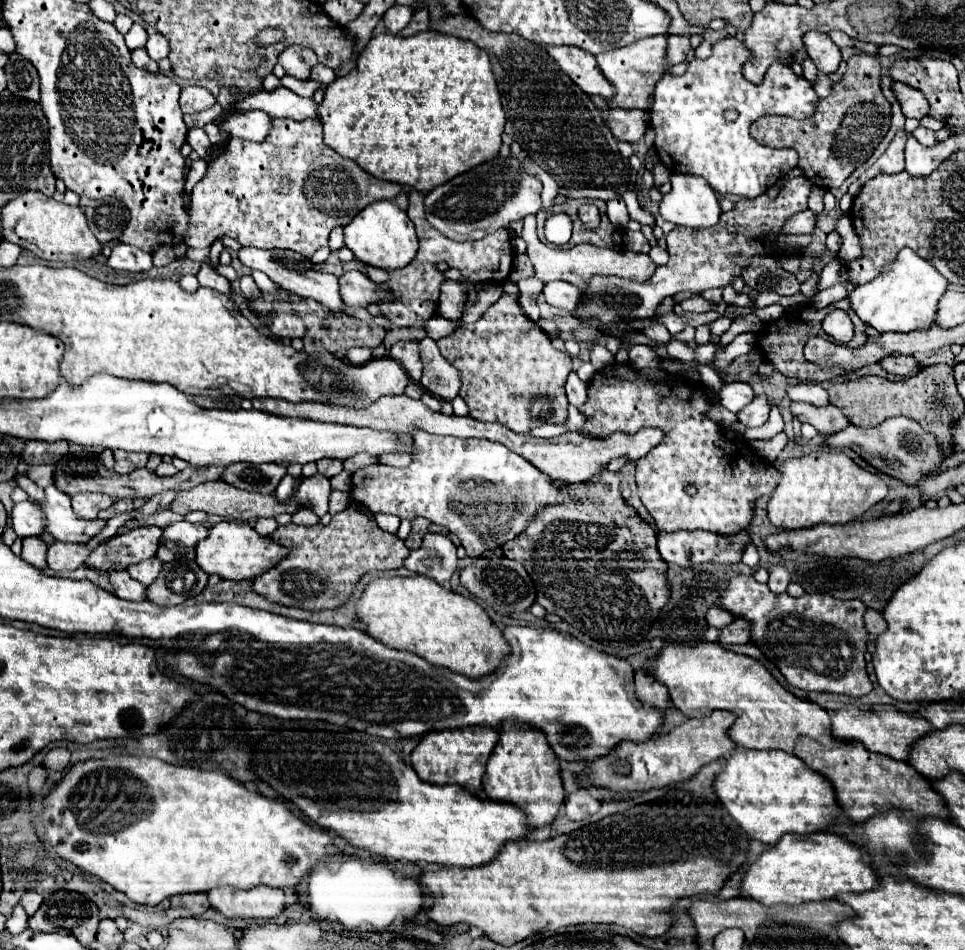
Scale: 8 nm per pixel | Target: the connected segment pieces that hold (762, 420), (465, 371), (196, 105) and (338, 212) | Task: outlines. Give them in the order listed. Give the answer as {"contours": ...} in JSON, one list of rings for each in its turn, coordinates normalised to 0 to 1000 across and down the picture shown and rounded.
{"contours":[[[[783,417],[773,429],[769,429],[765,434],[765,442],[775,451],[788,451],[796,444],[798,425],[800,425],[800,421],[796,417]]],[[[520,309],[495,339],[454,358],[454,366],[477,389],[477,417],[485,425],[489,440],[518,444],[528,453],[551,453],[551,448],[564,444],[580,446],[588,442],[584,404],[593,392],[593,377],[572,366],[570,354],[543,333],[531,312]]],[[[193,91],[187,99],[187,114],[191,120],[203,120],[209,116],[216,116],[224,109],[224,103],[220,97],[216,97],[209,91]]],[[[284,124],[284,133],[280,137],[280,143],[276,143],[274,149],[261,149],[249,145],[238,146],[231,156],[228,162],[224,162],[218,171],[216,171],[216,179],[211,183],[211,187],[201,196],[197,208],[199,208],[199,215],[197,215],[197,221],[195,221],[195,240],[193,240],[193,246],[191,246],[191,257],[195,261],[216,261],[226,248],[234,246],[234,248],[240,248],[245,251],[251,259],[255,257],[263,257],[267,261],[301,261],[301,263],[307,263],[311,265],[313,269],[323,269],[332,259],[340,257],[340,248],[344,244],[344,240],[348,238],[359,238],[371,221],[379,219],[379,215],[383,215],[385,211],[406,211],[417,198],[408,192],[400,192],[400,189],[392,189],[392,187],[385,187],[383,183],[379,183],[379,179],[375,179],[367,168],[363,166],[354,166],[350,160],[346,160],[342,154],[336,152],[334,147],[334,128],[332,126],[315,126],[315,128],[307,128],[307,126],[301,126],[301,124]]]]}

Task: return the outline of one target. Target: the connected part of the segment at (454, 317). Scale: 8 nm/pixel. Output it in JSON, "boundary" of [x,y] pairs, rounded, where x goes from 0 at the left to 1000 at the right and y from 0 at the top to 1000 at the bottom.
{"boundary":[[[462,297],[458,299],[454,331],[470,341],[479,339],[479,326],[485,312],[479,312],[479,303],[475,303],[475,297]]]}

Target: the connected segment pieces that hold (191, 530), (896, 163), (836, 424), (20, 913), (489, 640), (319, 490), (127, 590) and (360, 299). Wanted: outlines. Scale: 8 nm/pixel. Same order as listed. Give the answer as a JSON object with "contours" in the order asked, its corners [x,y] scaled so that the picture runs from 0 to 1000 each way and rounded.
{"contours":[[[[178,549],[170,556],[170,562],[164,573],[162,587],[166,592],[178,589],[201,589],[201,573],[216,564],[216,556],[199,549]]],[[[939,139],[928,141],[928,145],[924,147],[924,152],[920,154],[920,158],[889,187],[889,192],[895,196],[902,187],[910,185],[910,183],[931,183],[937,179],[937,149],[939,149]]],[[[821,423],[819,432],[821,432],[823,440],[827,440],[829,444],[841,446],[854,459],[870,455],[870,453],[875,453],[879,448],[877,438],[866,427],[848,429],[848,427],[833,425],[833,423]]],[[[17,954],[12,964],[6,971],[6,979],[12,981],[12,983],[21,983],[27,977],[29,977],[29,962],[27,962],[27,958],[23,954]]],[[[441,606],[383,611],[369,632],[369,648],[388,674],[410,684],[429,686],[448,699],[489,714],[516,703],[518,691],[526,686],[520,663],[510,657],[499,638]]],[[[327,499],[323,503],[315,503],[313,509],[309,512],[309,516],[305,518],[305,522],[309,524],[311,533],[317,533],[327,541],[327,543],[336,543],[340,539],[340,524],[344,520],[344,509],[342,503]]],[[[131,600],[116,602],[114,613],[118,617],[118,625],[128,632],[151,632],[151,617],[139,611]]],[[[371,284],[356,286],[352,293],[352,312],[359,318],[359,322],[381,322],[383,318],[392,318],[398,314],[404,314],[400,307],[392,307],[392,301],[383,297],[383,293]]]]}

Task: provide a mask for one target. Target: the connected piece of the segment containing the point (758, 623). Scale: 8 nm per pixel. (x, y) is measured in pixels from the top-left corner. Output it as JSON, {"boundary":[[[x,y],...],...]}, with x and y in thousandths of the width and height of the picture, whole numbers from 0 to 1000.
{"boundary":[[[759,606],[752,613],[752,619],[746,627],[746,640],[754,642],[756,646],[771,651],[777,655],[777,674],[783,682],[790,684],[790,688],[806,701],[810,712],[817,716],[819,722],[833,722],[831,726],[844,726],[844,728],[866,728],[866,731],[879,731],[879,733],[895,733],[904,726],[904,718],[899,716],[897,707],[897,676],[899,665],[895,663],[895,642],[897,638],[891,632],[868,632],[864,627],[846,623],[846,625],[833,625],[829,629],[823,629],[819,625],[802,625],[794,615],[788,615],[781,611],[781,606]]]}

